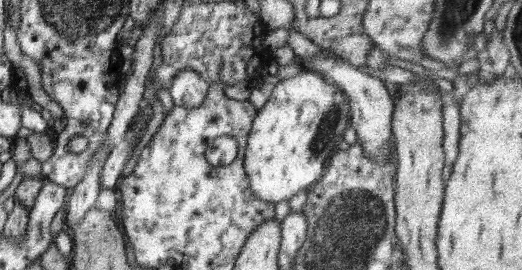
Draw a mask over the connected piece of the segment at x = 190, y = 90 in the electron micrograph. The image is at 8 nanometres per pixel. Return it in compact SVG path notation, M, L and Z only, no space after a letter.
M191 67L179 71L173 77L173 85L169 88L175 105L195 108L205 100L209 83Z

